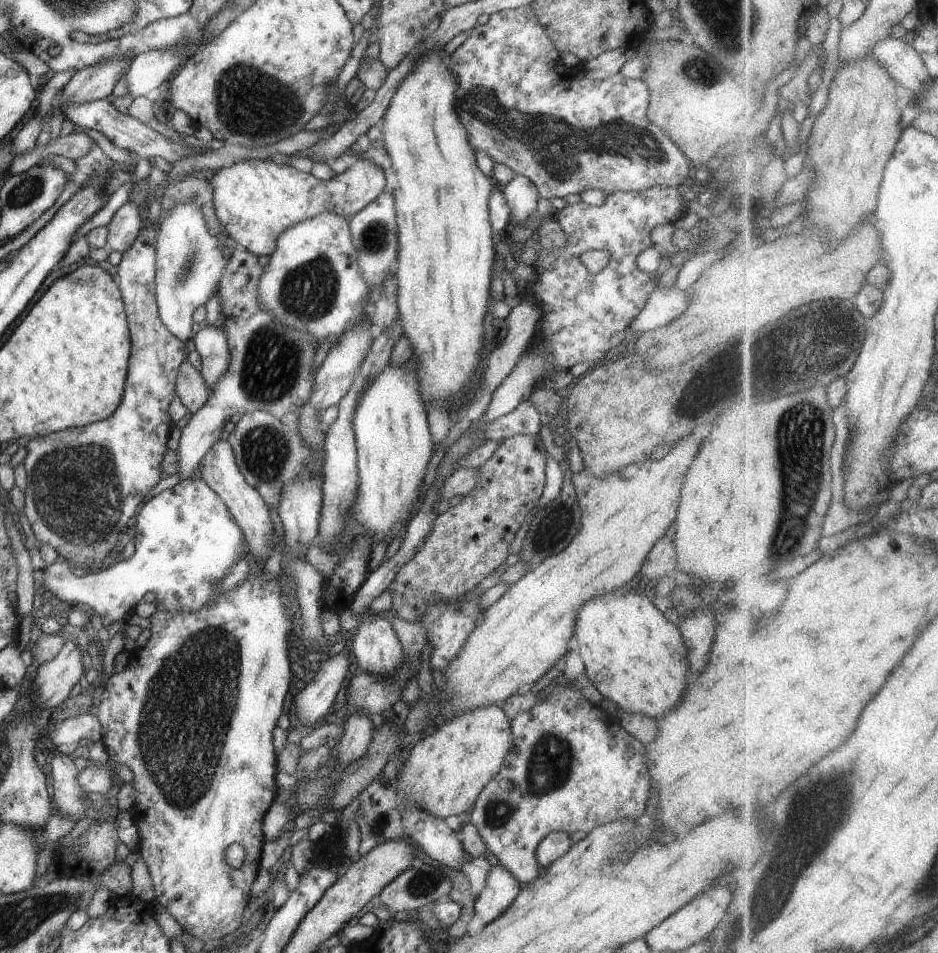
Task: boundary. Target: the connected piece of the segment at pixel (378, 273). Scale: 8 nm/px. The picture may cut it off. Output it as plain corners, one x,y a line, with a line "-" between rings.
391,192
380,193
380,196
366,205
360,212
349,219
349,229
353,238
354,248
357,252
357,263
361,270
362,276
369,286
370,298
374,291
380,291
387,276
394,274
391,272
393,264
397,260
397,252
399,249
399,238
397,233
397,212
395,209
395,198

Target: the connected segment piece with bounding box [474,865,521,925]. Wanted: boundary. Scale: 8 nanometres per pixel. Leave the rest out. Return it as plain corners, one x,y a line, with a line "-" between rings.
501,865
492,866
487,874
487,883
475,900
474,910
484,924
498,918
521,891
517,878

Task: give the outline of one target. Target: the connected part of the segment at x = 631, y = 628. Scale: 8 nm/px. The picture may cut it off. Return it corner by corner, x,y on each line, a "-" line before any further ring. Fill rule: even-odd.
618,590
612,593
603,593
598,597
591,597
590,601
585,601
579,612
577,613
577,619
575,624
575,634
577,641
579,642
579,654
583,658
585,664
585,673
587,677
592,681
592,684
598,689
601,696
612,700
618,708
625,710
629,713
638,713
644,716
650,716
650,718
658,718
658,716
664,716
666,712
672,712
674,708
678,708
686,688
688,688
688,662
686,662
687,648
685,647
681,632
679,628
669,622
664,617
662,611
660,611
653,603
653,599
650,599
646,595
634,592
626,592
626,594
615,594

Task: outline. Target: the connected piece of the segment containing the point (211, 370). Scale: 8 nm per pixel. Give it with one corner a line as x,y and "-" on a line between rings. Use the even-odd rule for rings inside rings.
219,325
202,326
196,335
190,338
190,349
201,356
199,370
210,390
224,376
229,365
229,346
226,333

